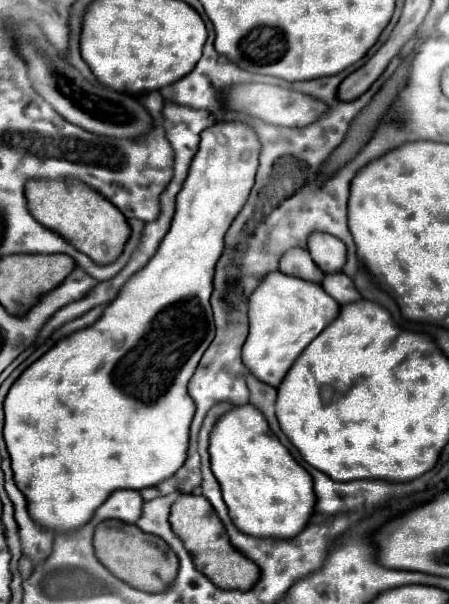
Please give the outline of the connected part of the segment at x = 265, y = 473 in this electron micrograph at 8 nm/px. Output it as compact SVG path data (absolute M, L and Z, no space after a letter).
M235 405L223 413L213 425L209 447L211 469L221 483L223 499L239 531L255 537L289 539L307 525L315 505L313 479L269 429L255 405Z

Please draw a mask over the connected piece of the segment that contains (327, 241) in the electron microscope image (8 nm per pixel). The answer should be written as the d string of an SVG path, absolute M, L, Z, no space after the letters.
M319 231L311 233L307 239L307 251L323 273L341 271L345 263L343 243L329 233L319 233Z

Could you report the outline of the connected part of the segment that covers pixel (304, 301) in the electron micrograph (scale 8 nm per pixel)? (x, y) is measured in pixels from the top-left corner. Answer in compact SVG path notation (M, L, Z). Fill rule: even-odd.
M281 271L265 275L249 297L249 335L241 359L263 383L277 387L301 351L339 315L339 303L319 283L309 283Z

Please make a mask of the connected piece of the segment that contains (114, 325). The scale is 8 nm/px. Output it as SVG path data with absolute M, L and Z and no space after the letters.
M217 123L217 125L209 127L209 131L203 131L199 151L197 151L197 155L191 163L191 169L189 169L189 177L185 179L183 189L177 195L177 211L175 211L171 229L163 237L153 259L123 285L123 291L119 291L119 297L107 305L103 317L95 325L81 329L81 331L57 341L45 355L41 355L35 363L31 363L17 377L17 381L11 385L11 389L5 397L3 437L7 443L7 451L11 455L15 483L25 493L25 497L29 501L29 513L41 527L47 527L51 531L75 531L75 529L83 527L83 523L87 523L93 517L93 511L99 505L103 505L105 499L113 491L155 487L157 483L171 477L185 463L187 443L189 443L189 425L195 415L195 403L189 397L187 385L197 369L197 363L199 363L203 351L209 347L209 343L215 337L213 313L211 313L211 303L209 303L209 297L213 291L213 271L215 271L217 259L223 253L223 237L225 237L231 221L237 217L237 213L243 209L243 205L249 197L249 191L253 187L253 179L255 179L255 171L257 171L257 163L259 163L259 139L251 127L247 127L243 123Z

